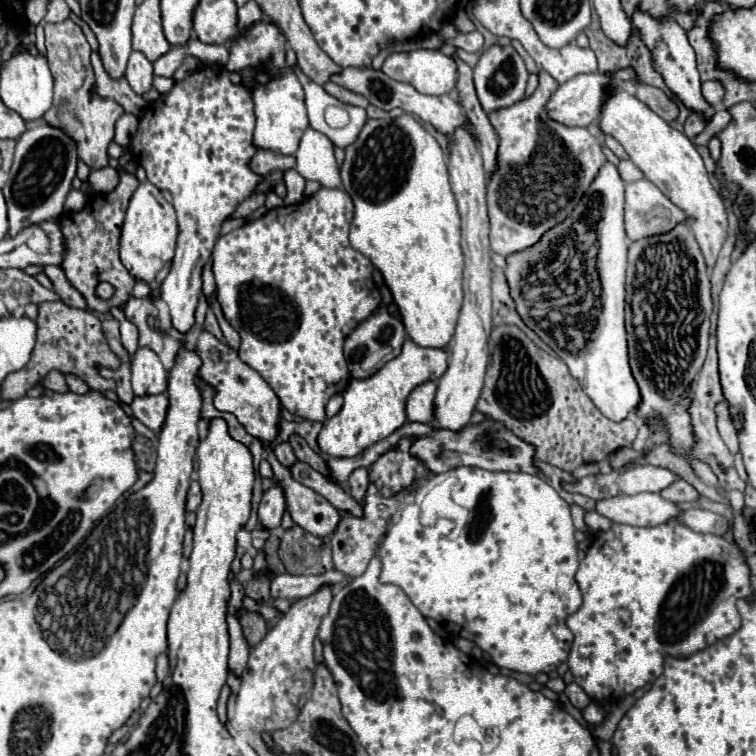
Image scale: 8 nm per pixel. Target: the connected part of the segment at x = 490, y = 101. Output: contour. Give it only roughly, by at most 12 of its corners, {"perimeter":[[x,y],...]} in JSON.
{"perimeter":[[490,46],[474,68],[484,112],[522,100],[524,60],[512,46]]}

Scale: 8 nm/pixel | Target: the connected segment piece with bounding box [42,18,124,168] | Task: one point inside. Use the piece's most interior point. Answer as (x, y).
(78, 111)

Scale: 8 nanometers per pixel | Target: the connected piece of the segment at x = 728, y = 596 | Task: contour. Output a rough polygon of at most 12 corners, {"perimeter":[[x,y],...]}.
{"perimeter":[[678,522],[594,538],[566,620],[598,704],[740,628],[746,554]]}

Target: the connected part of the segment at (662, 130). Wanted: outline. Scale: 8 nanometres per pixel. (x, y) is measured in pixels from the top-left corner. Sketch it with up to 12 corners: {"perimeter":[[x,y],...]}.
{"perimeter":[[620,86],[600,128],[688,216],[708,268],[728,214],[688,136]]}

